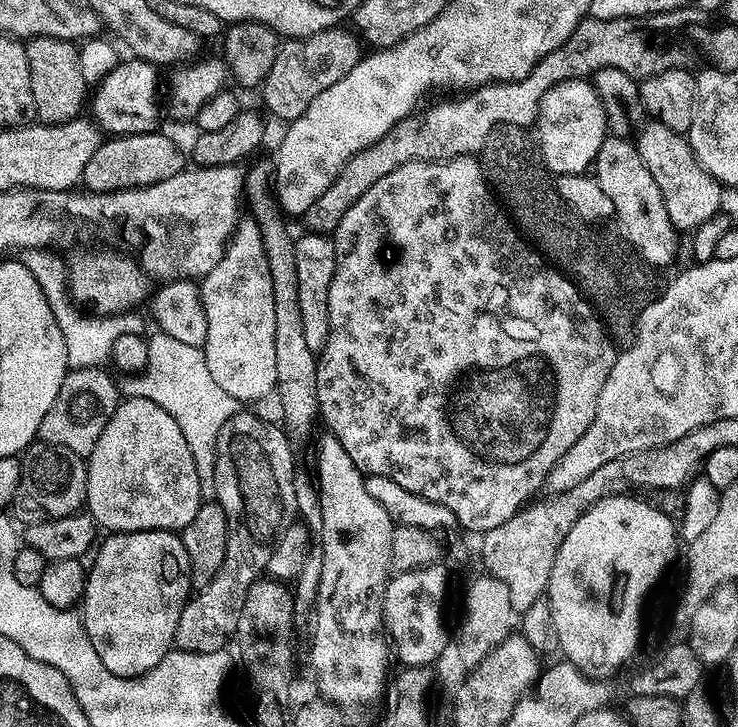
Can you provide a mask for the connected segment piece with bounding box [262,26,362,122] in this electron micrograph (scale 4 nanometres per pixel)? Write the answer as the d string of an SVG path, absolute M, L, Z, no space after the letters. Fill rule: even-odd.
M347 27L327 28L305 40L285 39L278 50L278 58L274 58L274 66L270 66L270 74L266 74L262 85L264 104L283 122L296 120L304 113L306 106L322 94L322 90L330 90L334 82L346 78L350 70L362 58L362 51L352 41Z

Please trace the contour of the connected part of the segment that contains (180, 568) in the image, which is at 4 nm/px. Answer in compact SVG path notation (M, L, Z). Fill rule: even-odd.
M118 532L115 534L105 535L104 545L102 543L95 549L96 561L93 562L92 568L87 569L86 579L84 581L84 598L82 601L82 619L84 629L90 638L90 642L98 650L98 658L102 658L102 666L110 670L115 676L134 676L141 677L145 672L149 672L166 653L173 651L176 631L178 630L178 620L182 614L185 604L190 599L190 593L193 591L191 582L191 560L187 556L186 546L183 539L175 532Z

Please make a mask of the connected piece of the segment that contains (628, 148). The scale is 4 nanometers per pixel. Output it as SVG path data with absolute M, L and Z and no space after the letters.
M611 134L605 136L596 155L594 175L602 190L606 190L610 202L614 202L615 223L636 247L636 253L653 266L670 263L676 256L678 233L670 222L670 214L666 214L662 190L658 190L658 182L654 182L650 170L646 170L646 162L642 162L635 143Z

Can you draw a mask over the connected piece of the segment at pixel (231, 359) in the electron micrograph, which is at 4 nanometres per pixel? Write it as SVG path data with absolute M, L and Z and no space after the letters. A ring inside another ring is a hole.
M255 222L237 223L236 231L227 248L224 249L222 262L210 270L199 281L200 301L206 310L206 342L204 357L210 368L210 378L226 390L237 402L260 400L263 396L272 396L277 387L274 366L274 288L271 285L270 268L263 252L263 240L260 227Z

